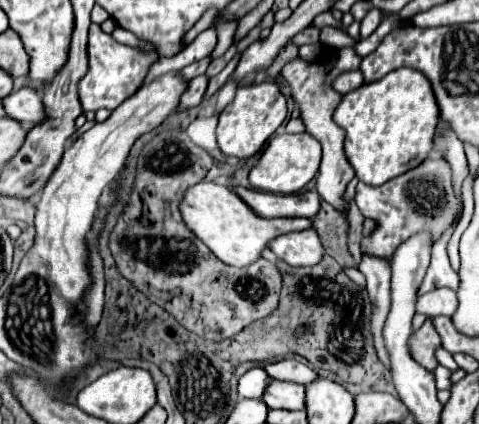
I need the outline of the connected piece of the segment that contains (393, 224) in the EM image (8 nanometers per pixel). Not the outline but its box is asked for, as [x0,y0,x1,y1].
[355,157,463,263]

